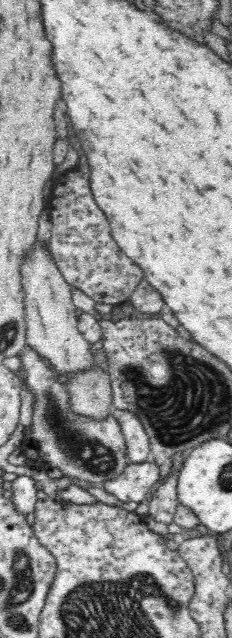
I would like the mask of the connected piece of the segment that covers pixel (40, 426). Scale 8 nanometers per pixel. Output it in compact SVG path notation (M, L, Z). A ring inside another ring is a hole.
M26 346L18 358L22 364L20 370L24 375L24 387L33 398L32 420L20 447L26 455L26 464L46 469L56 468L63 476L100 487L103 487L104 482L120 478L131 462L128 460L124 433L115 414L111 412L98 420L74 412L68 382L58 380L58 372L43 354L32 346Z

